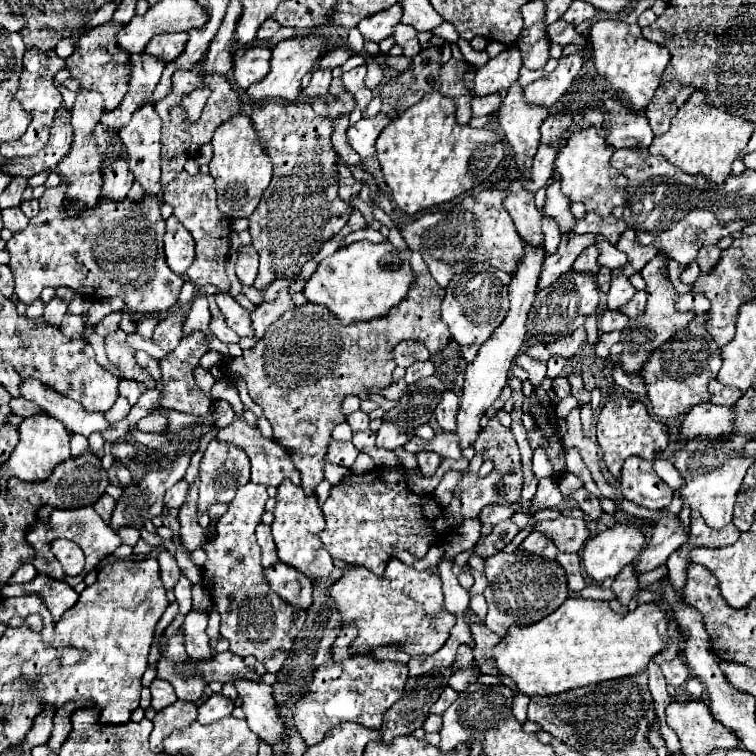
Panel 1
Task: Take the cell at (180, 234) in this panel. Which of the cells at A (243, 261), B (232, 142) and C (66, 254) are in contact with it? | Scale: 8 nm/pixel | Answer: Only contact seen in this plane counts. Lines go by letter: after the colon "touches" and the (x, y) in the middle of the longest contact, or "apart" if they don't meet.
A: apart
B: apart
C: touches (164, 253)

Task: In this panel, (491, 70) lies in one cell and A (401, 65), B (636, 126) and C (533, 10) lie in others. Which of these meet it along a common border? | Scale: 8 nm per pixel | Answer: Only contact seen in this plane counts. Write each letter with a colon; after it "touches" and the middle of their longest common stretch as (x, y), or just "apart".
A: apart
B: apart
C: touches (521, 55)

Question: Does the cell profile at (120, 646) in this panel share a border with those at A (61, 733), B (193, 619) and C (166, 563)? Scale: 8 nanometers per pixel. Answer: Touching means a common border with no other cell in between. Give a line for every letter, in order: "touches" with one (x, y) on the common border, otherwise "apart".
A: touches (65, 702)
B: apart
C: touches (159, 575)

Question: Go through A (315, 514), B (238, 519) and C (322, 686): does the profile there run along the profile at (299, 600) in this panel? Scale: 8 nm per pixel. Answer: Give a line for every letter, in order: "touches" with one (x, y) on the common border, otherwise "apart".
A: touches (297, 569)
B: touches (279, 594)
C: apart

